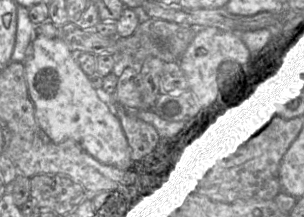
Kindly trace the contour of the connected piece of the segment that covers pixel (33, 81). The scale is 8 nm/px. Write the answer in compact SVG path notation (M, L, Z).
M36 35L32 45L33 55L24 62L28 93L36 120L49 139L55 144L74 140L103 164L121 170L134 169L131 147L120 119L100 99L97 89L74 58L74 52L63 40L43 35Z

